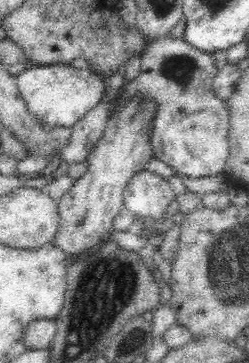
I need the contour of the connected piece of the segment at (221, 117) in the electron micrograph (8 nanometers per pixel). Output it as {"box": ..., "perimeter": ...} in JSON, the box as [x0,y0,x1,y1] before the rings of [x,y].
{"box":[120,34,229,178],"perimeter":[[[164,34],[155,37],[141,53],[141,69],[139,75],[131,81],[126,81],[124,87],[121,90],[120,97],[122,100],[131,100],[134,94],[142,94],[144,98],[148,100],[156,100],[158,102],[158,111],[156,111],[156,117],[154,117],[154,125],[152,125],[152,131],[150,131],[150,147],[152,148],[153,157],[164,162],[164,164],[170,166],[174,170],[174,175],[186,175],[188,177],[198,178],[209,175],[216,175],[222,173],[227,167],[227,161],[229,158],[229,109],[225,98],[220,98],[214,94],[212,84],[214,77],[217,76],[218,69],[214,63],[214,57],[212,53],[202,52],[198,48],[194,48],[190,42],[184,40],[184,38],[172,38],[168,34]]]}

